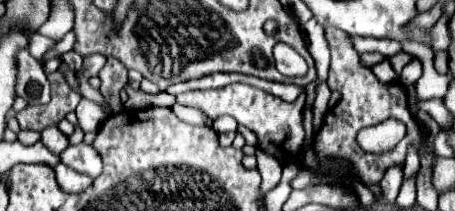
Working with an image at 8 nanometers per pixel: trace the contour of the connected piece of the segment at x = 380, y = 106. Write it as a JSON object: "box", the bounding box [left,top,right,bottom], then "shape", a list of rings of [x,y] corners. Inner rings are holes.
{"box":[315,29,421,183],"shape":[[[325,29],[325,39],[329,43],[331,49],[331,69],[329,69],[329,87],[335,91],[343,91],[339,103],[329,111],[329,115],[323,119],[321,129],[317,131],[315,137],[315,151],[321,159],[327,157],[337,157],[343,155],[347,157],[347,161],[351,161],[351,173],[357,175],[361,181],[367,183],[377,183],[383,177],[383,169],[387,169],[387,165],[395,165],[395,161],[403,163],[405,161],[405,153],[407,153],[407,145],[409,141],[417,141],[421,143],[421,127],[415,125],[415,121],[411,119],[409,113],[409,99],[405,93],[405,87],[399,85],[399,81],[395,83],[381,83],[373,71],[365,65],[361,65],[359,61],[359,53],[353,49],[353,45],[349,43],[349,35],[343,33],[341,29]],[[389,117],[395,117],[399,121],[403,121],[407,125],[407,135],[391,149],[385,153],[367,153],[357,145],[357,131],[375,123],[381,123]]]}

